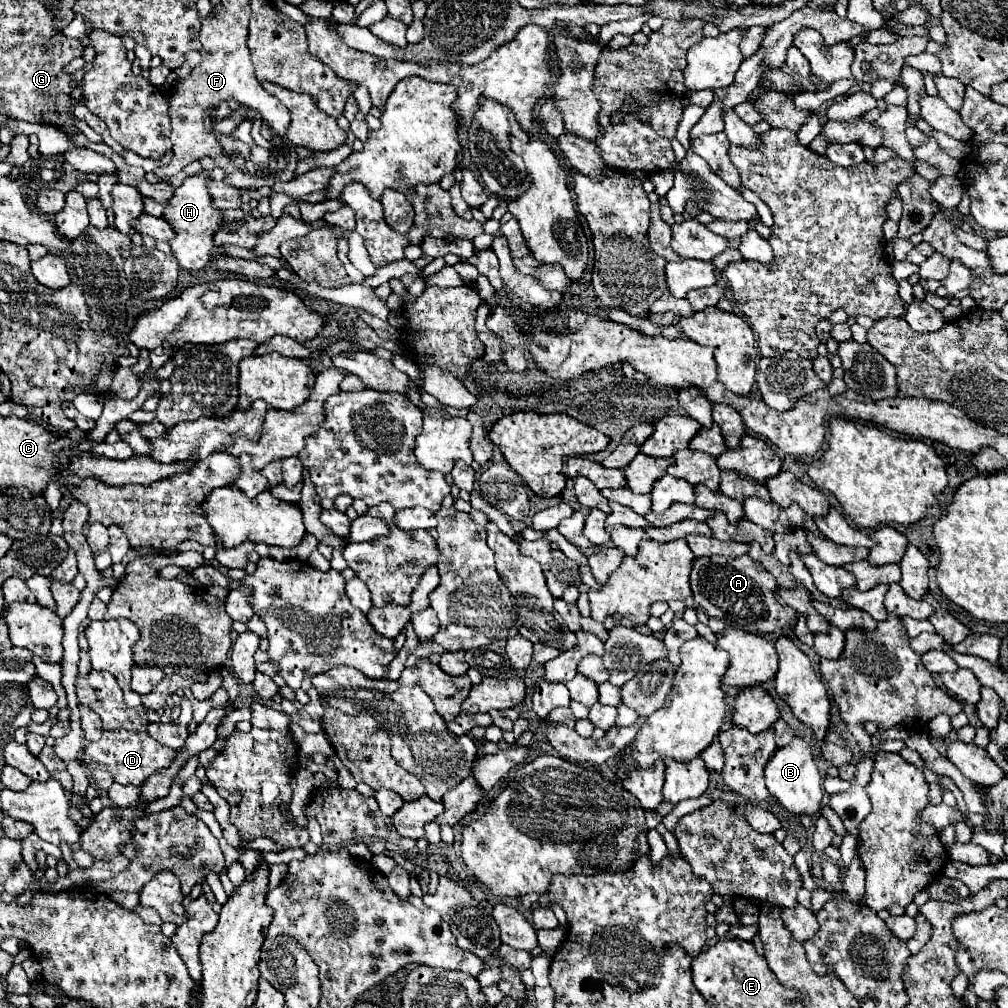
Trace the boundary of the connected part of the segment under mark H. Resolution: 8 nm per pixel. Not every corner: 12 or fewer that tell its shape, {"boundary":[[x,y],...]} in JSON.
{"boundary":[[209,170],[187,176],[163,216],[185,270],[209,264],[223,222]]}

